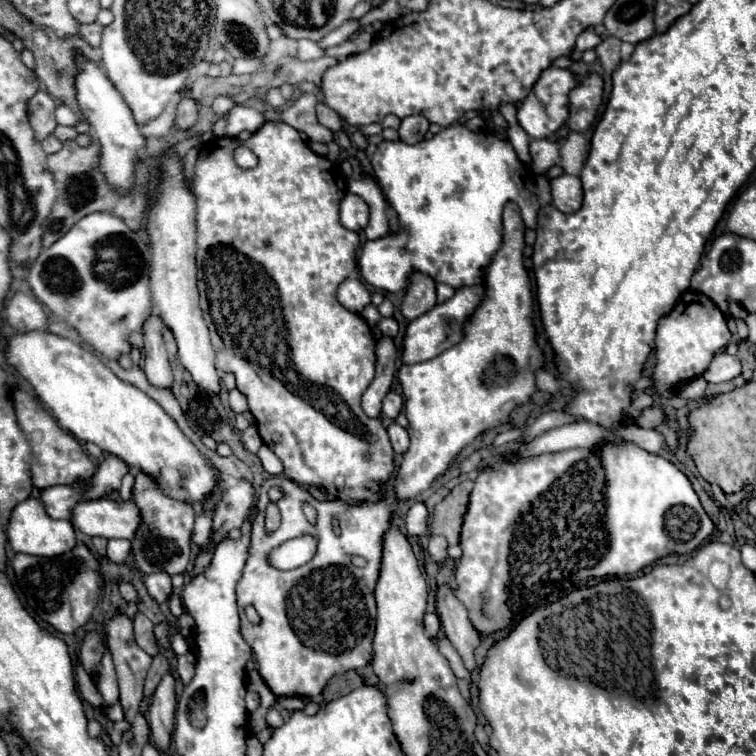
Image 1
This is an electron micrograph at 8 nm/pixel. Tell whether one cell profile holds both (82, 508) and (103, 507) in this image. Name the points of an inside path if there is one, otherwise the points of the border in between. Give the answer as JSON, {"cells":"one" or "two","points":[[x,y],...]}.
{"cells":"one","points":[[93,506]]}

